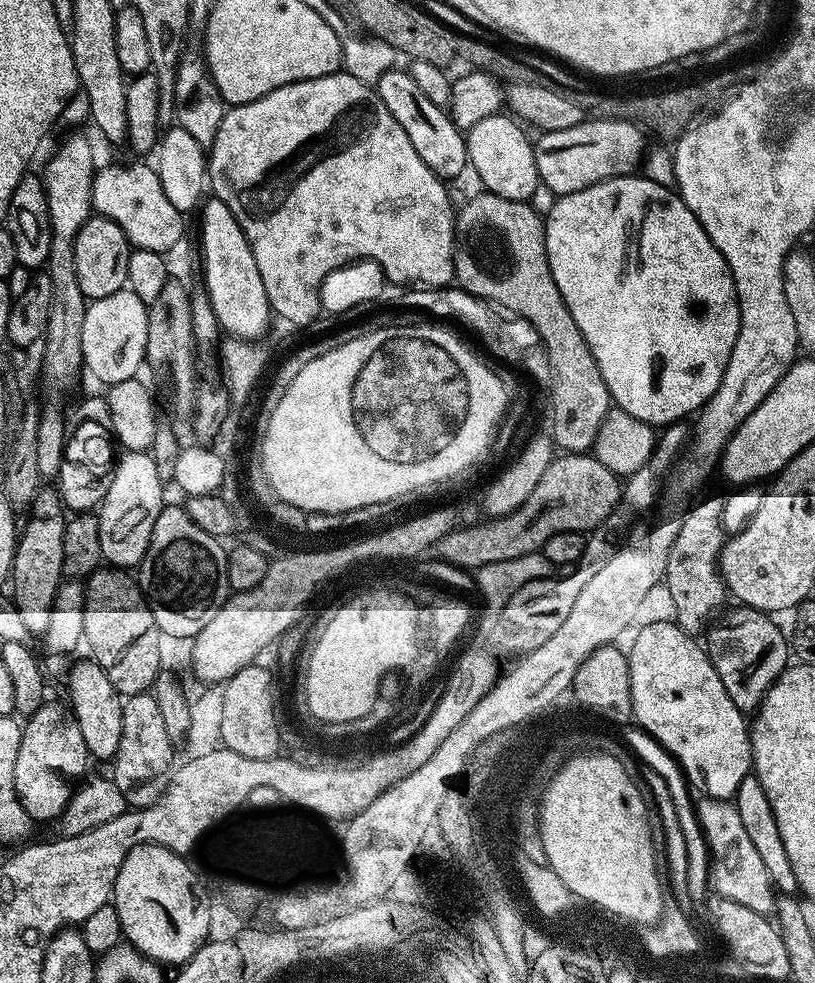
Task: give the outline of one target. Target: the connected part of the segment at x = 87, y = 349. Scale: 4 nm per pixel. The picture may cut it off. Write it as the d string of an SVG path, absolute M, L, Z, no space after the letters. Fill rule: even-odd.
M123 288L106 298L91 301L86 307L82 329L81 352L85 369L104 386L133 379L146 358L148 332L148 307L131 289Z

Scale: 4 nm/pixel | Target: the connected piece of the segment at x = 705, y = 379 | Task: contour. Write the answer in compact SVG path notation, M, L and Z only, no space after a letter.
M643 174L615 176L598 182L586 190L578 190L574 194L559 197L546 216L544 241L554 282L558 282L558 290L566 306L570 314L574 314L574 322L578 322L578 330L582 330L590 346L590 354L594 354L594 362L598 362L598 370L602 374L602 382L606 382L608 387L611 403L626 410L626 414L634 414L634 418L642 418L642 422L653 426L675 424L683 421L685 419L683 416L691 417L699 413L718 390L726 366L730 362L734 342L740 333L740 303L736 297L736 287L728 264L714 246L714 242L710 242L706 230L700 225L696 215L684 205L683 198L669 185L654 182Z

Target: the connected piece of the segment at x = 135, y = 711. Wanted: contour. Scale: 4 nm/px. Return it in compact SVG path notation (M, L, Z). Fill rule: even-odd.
M139 692L124 700L122 710L122 739L118 742L118 750L110 761L110 777L132 808L149 808L158 802L166 790L168 777L174 771L172 764L174 745L166 735L166 725L162 723L162 713L158 711L155 696L148 692Z

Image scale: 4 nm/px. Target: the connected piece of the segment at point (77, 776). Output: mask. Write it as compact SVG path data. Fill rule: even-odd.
M46 702L33 716L23 721L18 746L18 762L14 762L14 782L20 805L26 810L29 821L51 820L56 822L64 812L68 811L74 785L89 771L90 757L86 750L86 741L82 738L82 730L78 730L76 717L67 707Z

